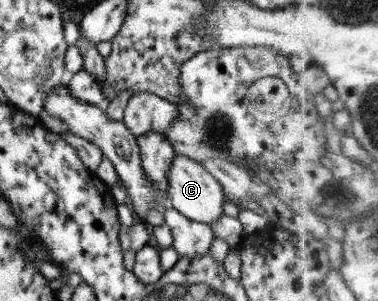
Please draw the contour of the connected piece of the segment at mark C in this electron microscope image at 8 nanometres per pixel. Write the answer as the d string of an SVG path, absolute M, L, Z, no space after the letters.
M175 156L169 164L166 176L168 183L166 194L169 199L169 207L176 209L181 215L210 226L217 216L223 214L221 206L226 201L220 185L200 162L185 156Z

